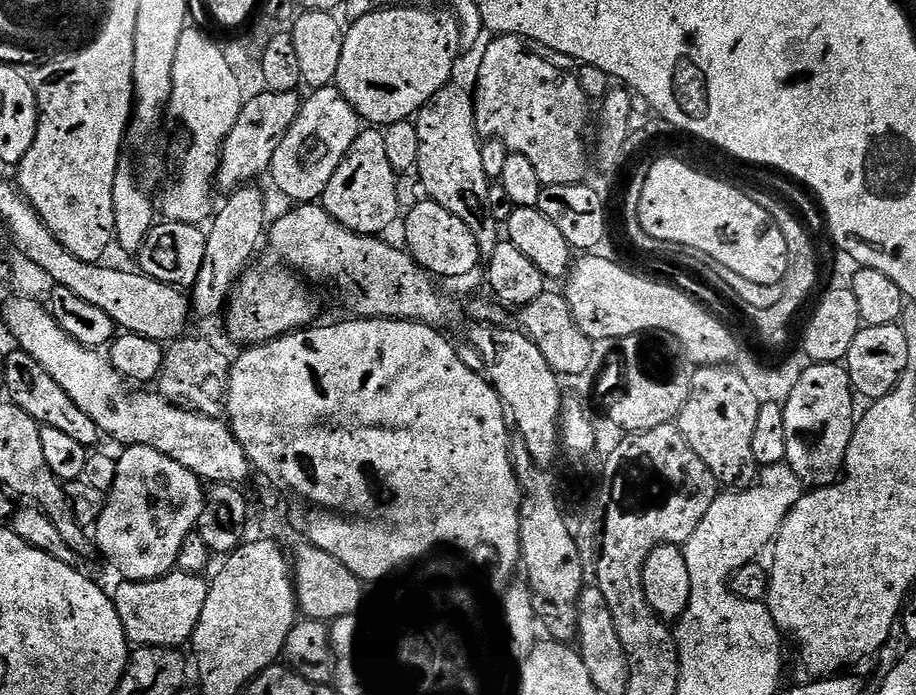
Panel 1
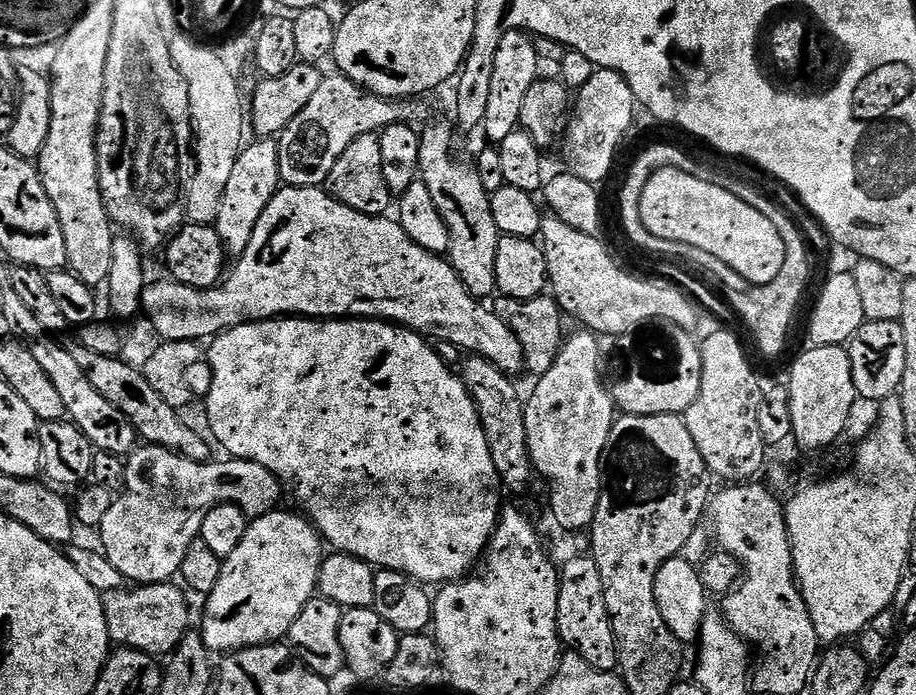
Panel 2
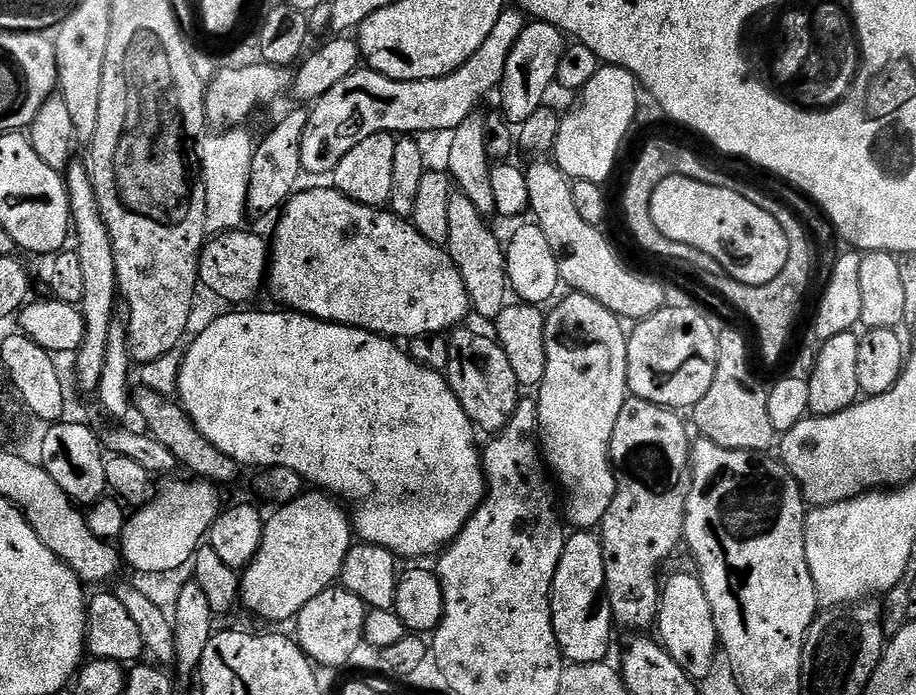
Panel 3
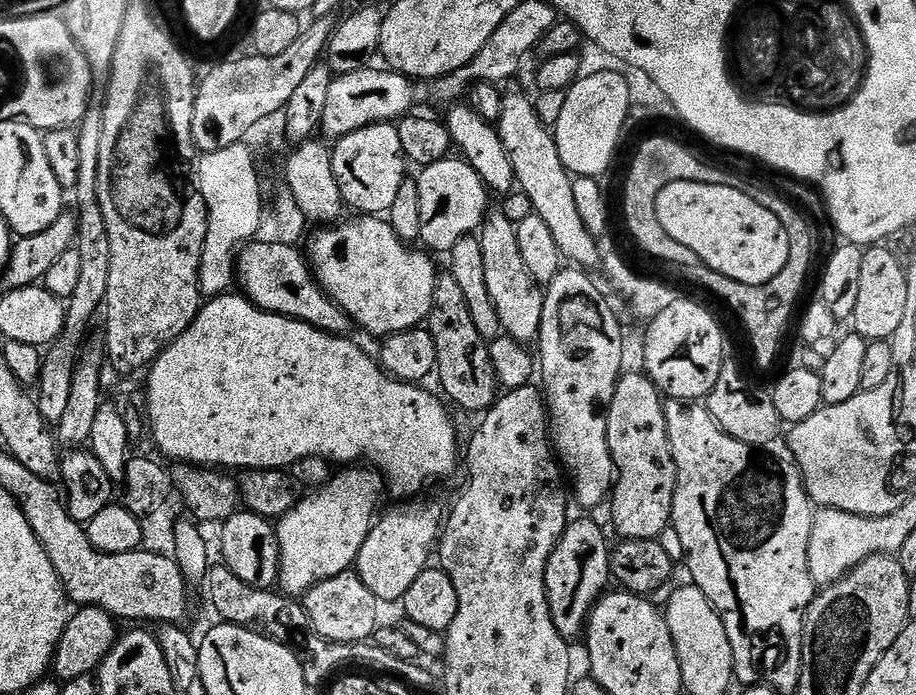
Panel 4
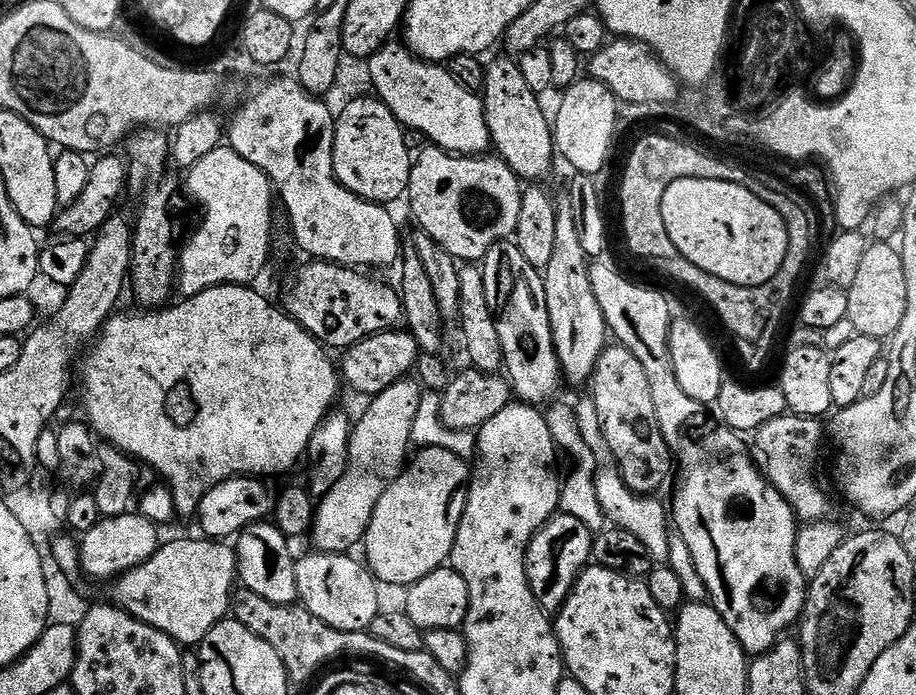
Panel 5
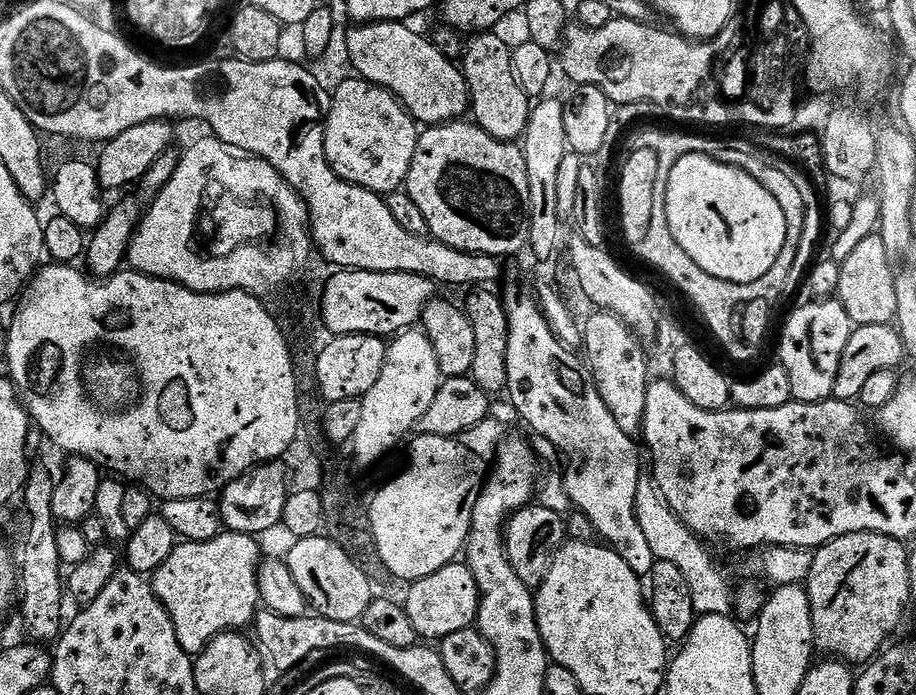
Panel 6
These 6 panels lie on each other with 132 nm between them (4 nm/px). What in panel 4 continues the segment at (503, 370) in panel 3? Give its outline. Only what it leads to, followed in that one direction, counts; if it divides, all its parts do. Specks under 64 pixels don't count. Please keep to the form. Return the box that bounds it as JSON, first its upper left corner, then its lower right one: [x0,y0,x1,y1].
[426,274,498,412]

